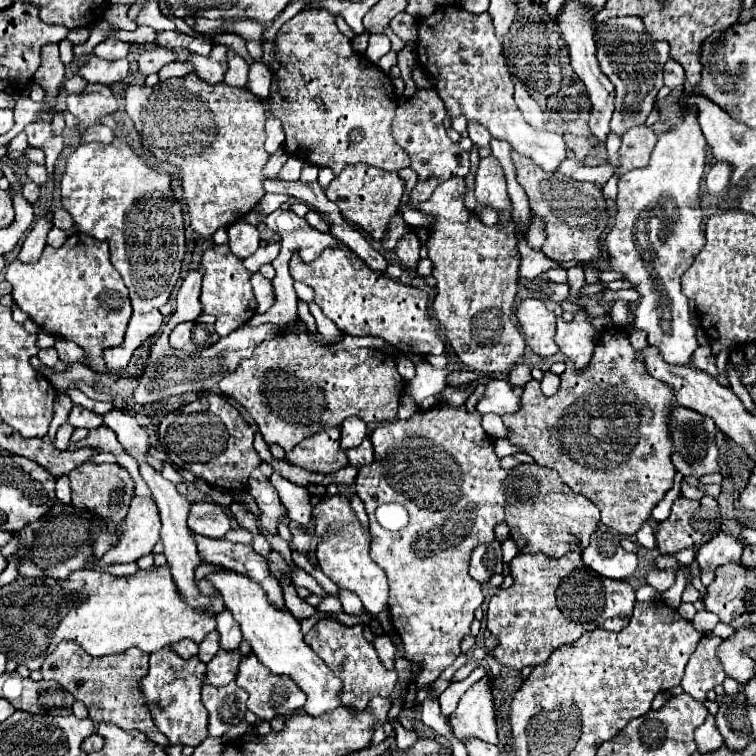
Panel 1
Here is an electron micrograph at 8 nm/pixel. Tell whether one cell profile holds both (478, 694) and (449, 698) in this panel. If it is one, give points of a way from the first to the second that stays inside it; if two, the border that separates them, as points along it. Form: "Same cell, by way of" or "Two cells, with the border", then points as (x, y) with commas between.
Two cells, with the border (450, 718), (452, 712), (456, 711), (458, 702), (463, 697), (464, 692), (488, 674)

